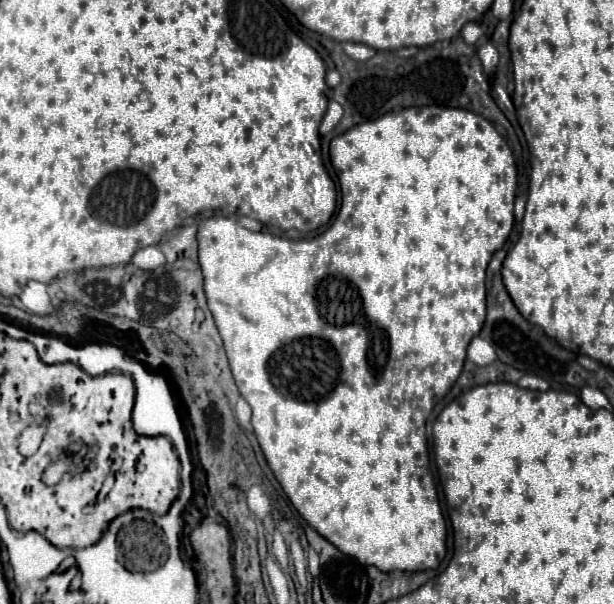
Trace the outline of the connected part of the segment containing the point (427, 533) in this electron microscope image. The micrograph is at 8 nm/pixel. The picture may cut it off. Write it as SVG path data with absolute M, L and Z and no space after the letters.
M437 105L407 107L375 121L359 123L331 141L329 154L341 187L341 209L331 227L321 235L293 241L261 230L251 231L243 217L229 217L220 210L213 211L215 214L199 225L199 265L203 269L207 305L221 333L239 393L253 409L251 425L261 451L299 515L341 553L359 559L363 565L375 565L381 571L435 569L445 557L447 527L434 479L429 474L425 419L433 405L443 399L457 381L465 363L467 345L479 335L485 323L485 269L513 227L513 199L517 187L515 159L505 139L485 117L477 117L467 109Z

